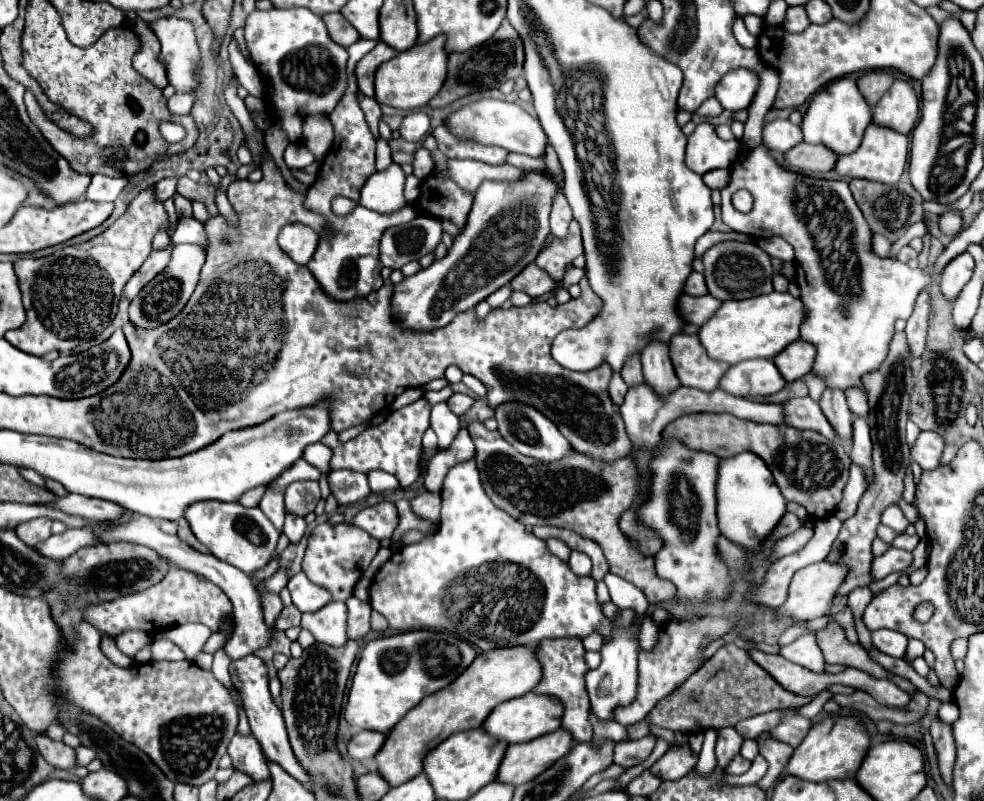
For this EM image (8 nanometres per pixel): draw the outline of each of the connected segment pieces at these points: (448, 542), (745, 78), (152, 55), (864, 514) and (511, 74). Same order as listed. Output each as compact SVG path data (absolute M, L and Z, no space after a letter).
M474 460L460 462L448 472L440 496L442 514L436 534L396 550L370 584L370 606L388 620L392 630L448 630L478 650L536 646L546 638L586 638L594 632L602 636L604 644L612 640L612 624L602 614L596 598L596 582L576 576L566 562L548 552L544 540L496 508L484 494Z
M738 68L738 70L730 70L720 80L720 84L716 86L714 98L722 104L724 110L736 112L736 110L748 108L748 104L756 94L756 88L758 88L756 74L750 70Z
M142 20L136 22L132 28L134 28L134 32L136 32L136 36L140 38L140 44L142 44L140 54L134 56L134 68L144 78L148 78L154 86L164 89L169 84L169 80L166 72L164 72L164 66L158 60L158 54L160 54L158 38Z
M896 332L890 344L890 352L886 356L886 360L882 362L882 366L868 374L864 380L864 386L868 390L868 404L870 404L870 416L868 416L868 424L870 424L870 434L872 434L872 444L874 444L874 472L876 472L876 484L864 492L860 504L858 504L858 512L844 522L830 556L826 558L828 562L844 562L850 572L844 580L844 584L840 586L838 594L850 594L854 588L860 586L868 586L872 584L872 574L870 574L870 566L872 566L872 540L876 538L876 528L880 522L880 514L882 510L892 504L892 502L900 502L902 500L902 492L904 492L904 472L910 466L910 446L906 442L906 422L908 422L908 408L910 408L910 394L914 388L914 376L912 376L912 368L910 368L910 360L912 356L908 356L908 340L904 336L904 332Z
M508 20L502 22L502 26L496 30L496 34L486 40L484 44L470 48L460 54L450 54L448 60L448 78L438 92L436 98L430 100L432 108L444 108L446 104L478 92L478 90L490 90L490 88L500 88L506 80L516 80L524 74L524 44L518 36L518 32L508 24Z

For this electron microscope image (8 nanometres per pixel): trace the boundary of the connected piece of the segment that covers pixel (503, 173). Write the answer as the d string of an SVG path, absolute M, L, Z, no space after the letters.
M448 160L448 172L460 188L468 192L476 192L484 180L514 182L516 178L520 178L524 170L510 164L492 166L478 160Z

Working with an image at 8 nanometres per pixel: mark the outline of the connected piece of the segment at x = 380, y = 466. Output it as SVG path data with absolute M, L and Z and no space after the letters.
M420 398L414 404L408 404L400 410L388 414L382 424L370 426L360 436L340 442L338 434L328 432L322 438L322 444L332 448L330 470L354 470L354 472L370 472L370 470L384 470L398 478L402 488L412 486L420 476L420 454L422 454L422 436L430 428L430 404L426 398Z

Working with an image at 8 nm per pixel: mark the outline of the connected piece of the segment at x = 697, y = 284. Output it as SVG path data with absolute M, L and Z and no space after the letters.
M692 272L688 282L686 282L686 294L690 296L704 296L708 294L708 288L706 288L706 282L704 282L704 276L698 274L698 272Z

